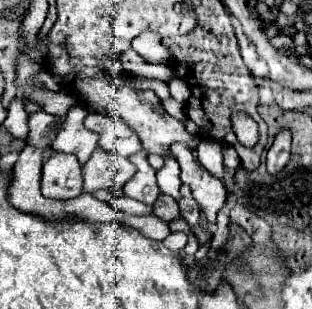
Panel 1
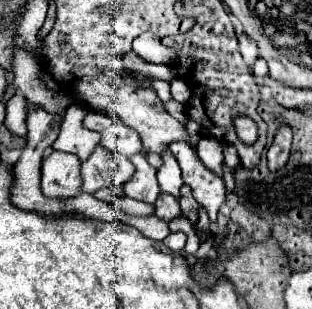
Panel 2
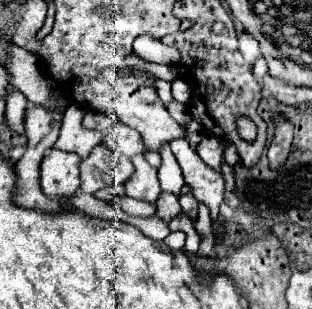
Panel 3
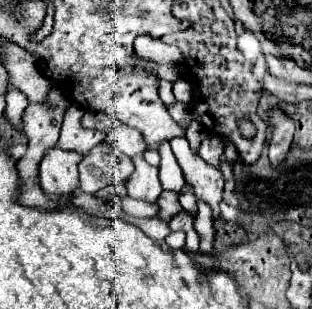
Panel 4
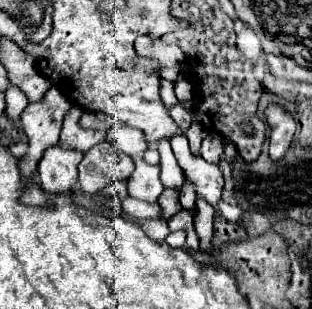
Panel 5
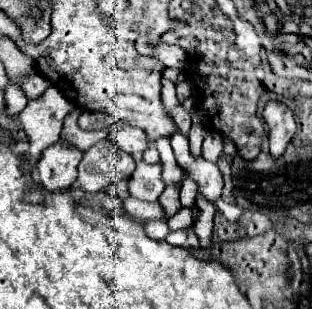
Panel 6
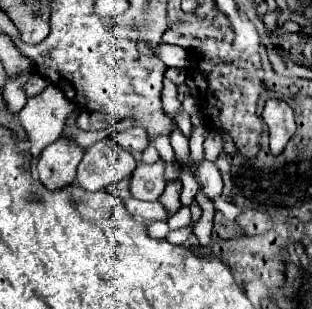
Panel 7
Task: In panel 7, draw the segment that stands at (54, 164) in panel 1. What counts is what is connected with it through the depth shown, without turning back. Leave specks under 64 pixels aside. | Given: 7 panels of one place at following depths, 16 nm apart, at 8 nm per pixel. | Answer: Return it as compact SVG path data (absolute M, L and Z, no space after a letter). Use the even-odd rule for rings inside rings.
M66 138L56 140L48 148L44 148L36 164L38 180L48 190L60 190L72 186L76 182L76 168L82 156L84 156L82 148L78 148L72 140Z

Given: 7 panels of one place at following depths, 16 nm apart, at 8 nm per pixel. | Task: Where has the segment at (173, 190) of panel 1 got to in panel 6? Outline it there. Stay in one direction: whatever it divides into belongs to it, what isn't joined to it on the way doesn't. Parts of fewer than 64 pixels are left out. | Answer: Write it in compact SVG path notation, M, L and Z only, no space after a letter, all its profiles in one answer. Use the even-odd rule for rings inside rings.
M162 138L156 142L156 148L160 152L160 164L162 164L162 182L164 186L182 186L182 168L178 166L174 152L170 148L168 138Z

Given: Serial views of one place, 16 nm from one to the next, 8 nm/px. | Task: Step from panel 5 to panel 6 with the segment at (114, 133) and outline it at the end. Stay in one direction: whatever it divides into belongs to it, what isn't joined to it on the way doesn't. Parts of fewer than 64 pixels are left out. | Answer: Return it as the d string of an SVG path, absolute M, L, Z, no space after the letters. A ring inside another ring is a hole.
M116 126L110 130L108 140L114 142L114 146L130 156L140 156L146 148L148 148L148 140L144 136L144 132L140 128L132 128L132 126Z

